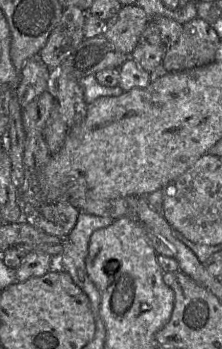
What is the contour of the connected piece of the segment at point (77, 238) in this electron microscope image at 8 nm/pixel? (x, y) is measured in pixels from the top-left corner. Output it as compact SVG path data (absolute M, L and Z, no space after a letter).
M80 211L74 228L66 236L63 252L52 257L52 268L60 267L70 275L73 282L88 296L92 313L96 318L100 318L101 297L87 274L85 259L92 233L97 229L108 227L113 221L109 217Z

